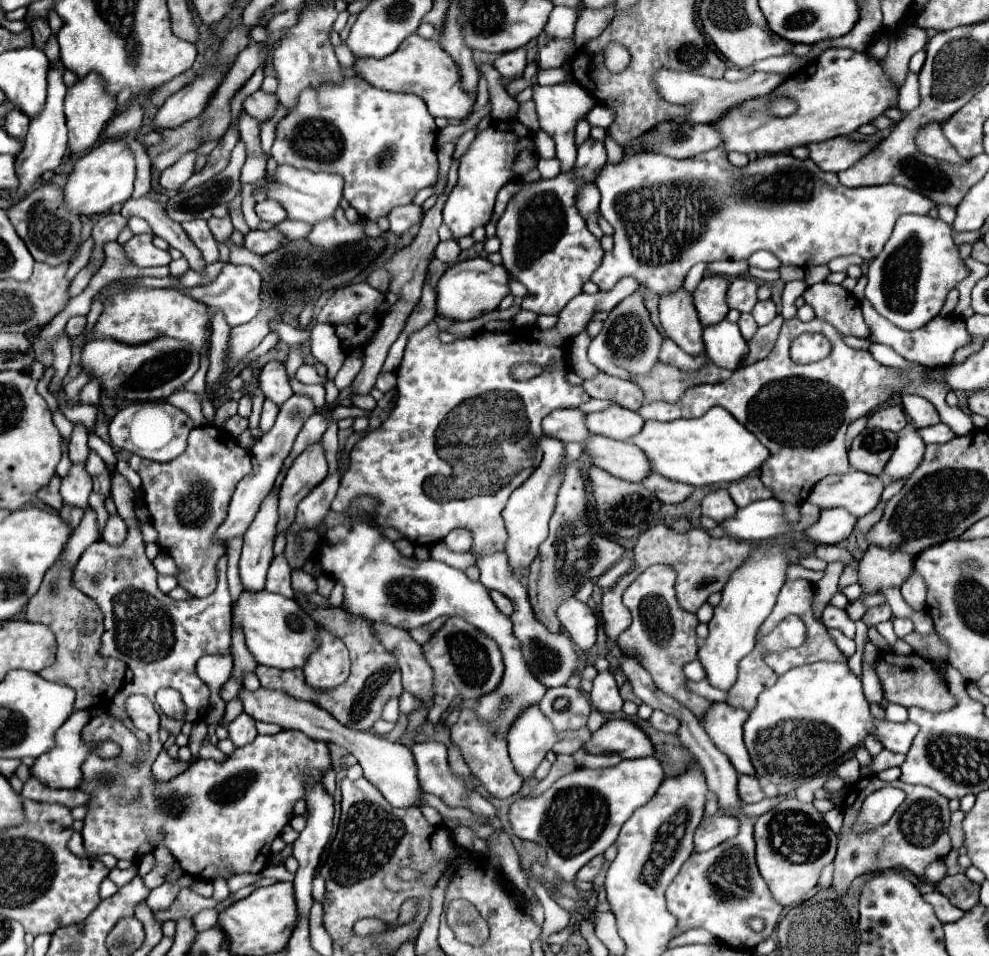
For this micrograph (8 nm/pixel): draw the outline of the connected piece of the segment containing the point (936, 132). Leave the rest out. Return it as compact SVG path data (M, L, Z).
M930 123L918 133L916 145L924 155L944 159L950 163L968 163L968 159L960 159L960 155L956 155L956 149L948 145L948 139L944 139L944 133L940 131L938 123Z

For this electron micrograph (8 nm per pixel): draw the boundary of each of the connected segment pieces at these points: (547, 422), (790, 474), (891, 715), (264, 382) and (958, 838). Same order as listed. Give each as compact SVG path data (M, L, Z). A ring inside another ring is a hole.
M564 409L554 411L542 421L544 435L552 435L564 443L576 441L584 443L584 439L590 435L586 427L586 413L580 409Z
M798 317L786 319L772 353L752 365L744 365L732 373L730 379L714 385L698 385L686 391L682 401L670 405L664 401L644 403L638 413L644 419L674 421L680 417L700 417L710 407L720 405L728 409L748 431L752 431L766 447L772 443L770 459L760 469L760 479L774 491L774 497L786 505L788 519L798 519L798 503L806 501L812 487L828 477L848 473L850 463L844 447L844 435L852 421L868 415L882 405L892 391L900 391L906 379L900 371L880 365L868 351L852 349L844 343L844 335L824 319L808 323ZM820 331L832 341L832 353L820 363L800 365L788 355L792 339L802 333ZM782 447L820 447L820 449L778 449Z
M886 707L886 721L904 723L906 719L908 719L908 709L906 707Z
M268 361L262 367L260 385L262 385L264 395L268 399L272 399L276 405L282 405L292 395L288 377L286 377L286 369L284 369L284 365L280 361Z
M962 809L954 811L952 813L952 823L950 823L950 837L952 837L952 847L954 849L960 849L964 845L964 829L962 829L962 819L966 817L966 813Z

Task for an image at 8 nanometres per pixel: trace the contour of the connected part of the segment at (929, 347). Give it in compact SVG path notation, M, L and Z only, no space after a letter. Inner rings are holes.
M864 299L862 301L862 311L864 311L864 321L868 323L872 331L872 341L882 343L892 347L896 353L900 353L904 359L916 361L916 363L950 363L954 357L954 351L970 341L970 333L966 331L966 323L960 317L934 317L928 325L916 331L904 331L898 329L896 325L888 323L882 315L874 311L874 307Z

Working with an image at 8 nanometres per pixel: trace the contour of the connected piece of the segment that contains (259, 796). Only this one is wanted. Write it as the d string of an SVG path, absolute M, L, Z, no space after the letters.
M132 695L126 701L126 709L134 725L150 733L148 751L142 759L142 743L108 709L84 729L86 741L110 739L122 745L122 755L116 761L90 757L82 767L86 781L80 789L94 793L82 829L84 847L92 855L110 853L116 859L144 857L158 847L160 831L164 831L164 845L178 859L184 873L192 877L220 877L220 857L228 875L260 873L270 863L270 843L290 821L296 801L304 799L304 783L320 783L324 771L332 769L326 743L312 741L300 731L280 731L276 735L258 735L220 763L200 759L172 781L154 783L150 767L162 747L158 741L160 717L142 695Z

